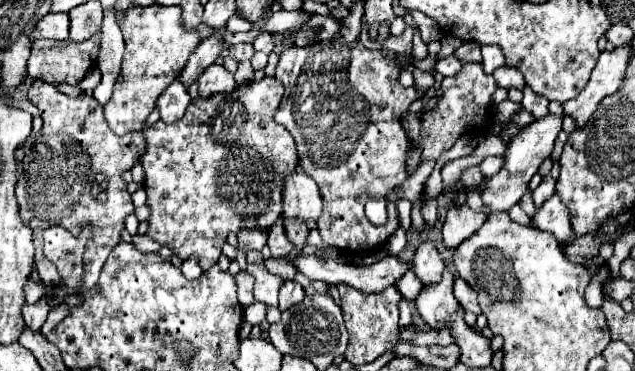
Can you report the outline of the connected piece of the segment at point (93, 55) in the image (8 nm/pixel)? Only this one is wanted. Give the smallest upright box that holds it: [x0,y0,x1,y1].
[28,34,100,84]

